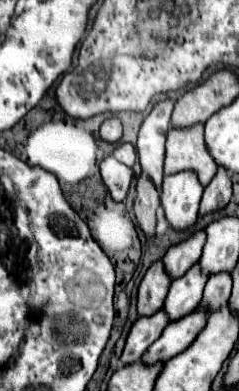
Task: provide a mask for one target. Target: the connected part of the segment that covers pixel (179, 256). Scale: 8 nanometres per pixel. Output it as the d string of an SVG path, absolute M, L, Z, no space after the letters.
M197 231L187 241L171 247L165 253L165 257L161 259L165 273L171 279L183 277L183 273L187 273L187 269L191 269L191 265L195 265L199 261L199 253L201 253L203 245L205 245L205 231Z

